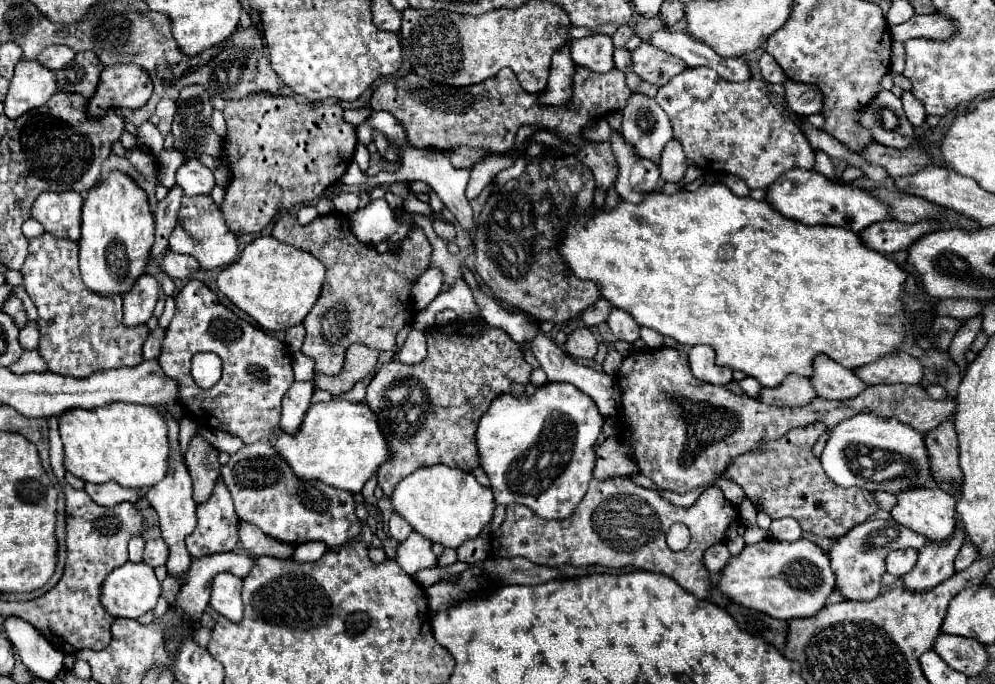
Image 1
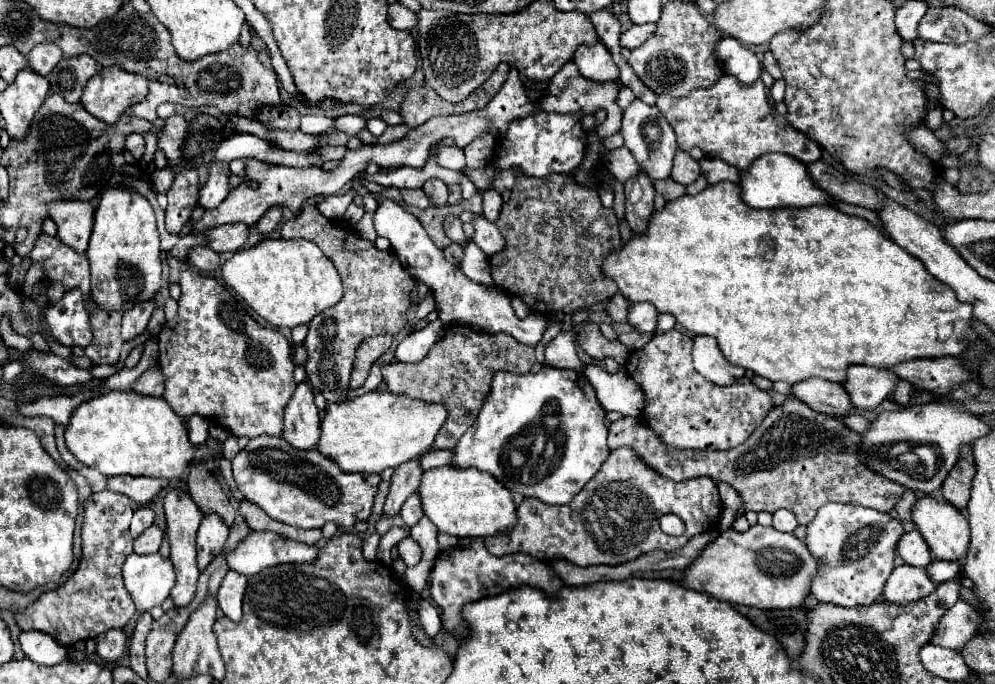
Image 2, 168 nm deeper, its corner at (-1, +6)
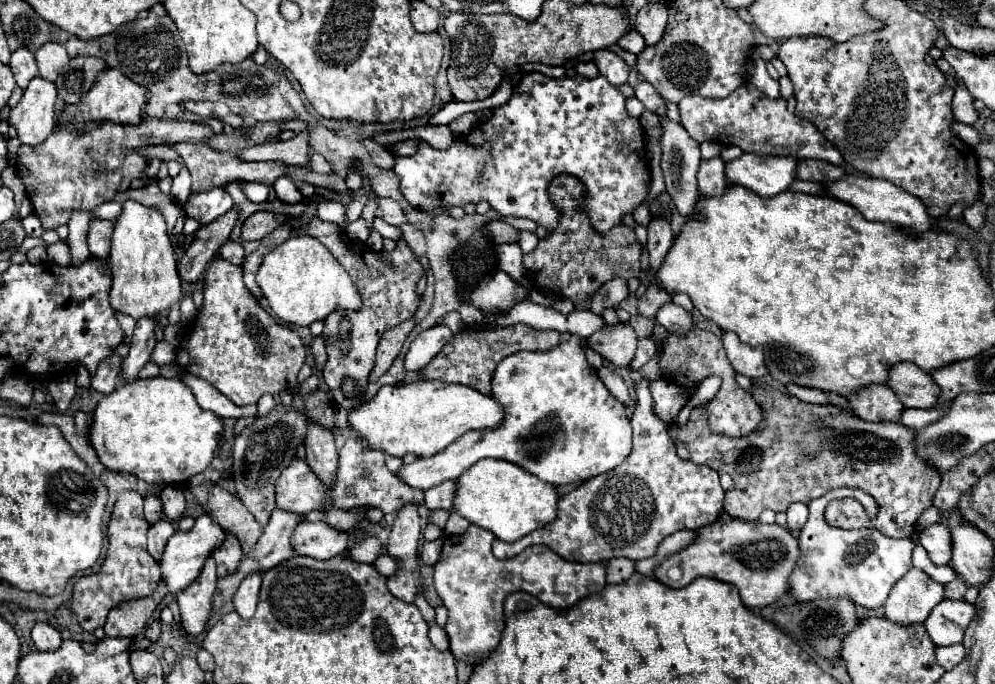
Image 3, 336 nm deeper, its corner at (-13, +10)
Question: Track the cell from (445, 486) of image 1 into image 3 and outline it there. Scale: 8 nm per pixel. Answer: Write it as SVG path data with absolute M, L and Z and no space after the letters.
M486 458L456 478L452 512L460 512L460 516L470 520L470 524L494 532L500 540L514 542L534 528L542 528L552 522L556 518L556 502L558 494L552 484L538 480L512 462Z

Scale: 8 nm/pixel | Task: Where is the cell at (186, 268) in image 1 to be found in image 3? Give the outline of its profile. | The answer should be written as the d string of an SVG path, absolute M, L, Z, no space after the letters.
M226 242L226 244L220 246L218 256L224 258L224 260L228 260L230 264L240 266L244 262L244 248L238 242Z

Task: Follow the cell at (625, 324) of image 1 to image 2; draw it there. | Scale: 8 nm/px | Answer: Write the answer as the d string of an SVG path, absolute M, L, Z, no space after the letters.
M632 304L630 306L630 314L628 314L628 324L634 326L638 332L654 332L656 324L658 324L658 310L648 304Z

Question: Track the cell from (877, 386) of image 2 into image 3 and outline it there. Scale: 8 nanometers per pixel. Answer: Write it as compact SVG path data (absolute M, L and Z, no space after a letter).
M898 362L890 366L886 386L894 388L894 394L906 408L932 408L940 394L930 374L912 362Z

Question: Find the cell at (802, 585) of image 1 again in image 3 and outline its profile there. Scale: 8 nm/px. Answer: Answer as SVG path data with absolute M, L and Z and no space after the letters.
M734 520L730 524L712 524L700 528L696 542L682 552L668 556L654 572L654 578L670 588L684 588L698 576L716 578L738 588L746 608L764 608L788 592L790 572L798 564L800 548L792 532L778 524L760 524Z

